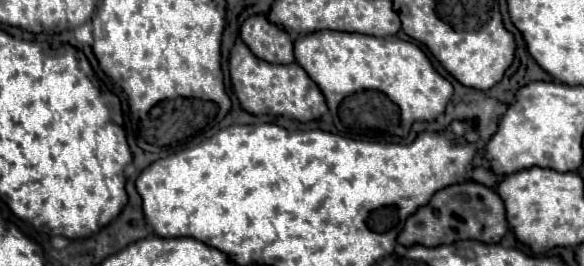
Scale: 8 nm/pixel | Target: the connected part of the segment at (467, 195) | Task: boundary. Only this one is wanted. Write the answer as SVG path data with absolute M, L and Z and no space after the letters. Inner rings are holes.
M465 182L439 190L427 206L419 208L411 218L407 218L405 228L399 234L397 242L403 246L415 246L415 244L441 246L457 240L479 240L487 244L497 244L505 232L507 232L507 218L499 194L483 184ZM449 196L451 196L451 204L449 204Z

